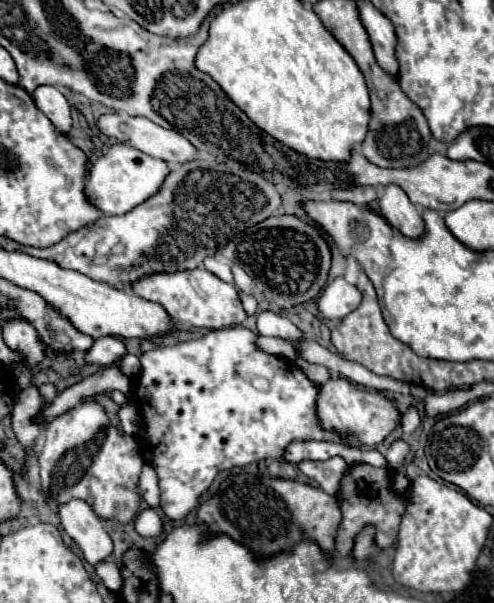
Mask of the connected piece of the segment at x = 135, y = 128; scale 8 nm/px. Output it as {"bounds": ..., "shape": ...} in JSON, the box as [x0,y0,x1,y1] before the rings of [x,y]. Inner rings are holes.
{"bounds":[98,114,198,164],"shape":[[[104,114],[102,118],[98,118],[98,126],[106,136],[118,138],[120,142],[130,142],[134,148],[138,148],[138,150],[142,150],[154,158],[166,160],[170,164],[184,164],[184,162],[198,158],[198,150],[182,134],[176,134],[176,130],[166,130],[166,128],[162,128],[162,126],[154,124],[152,120],[142,118],[142,116]]]}

